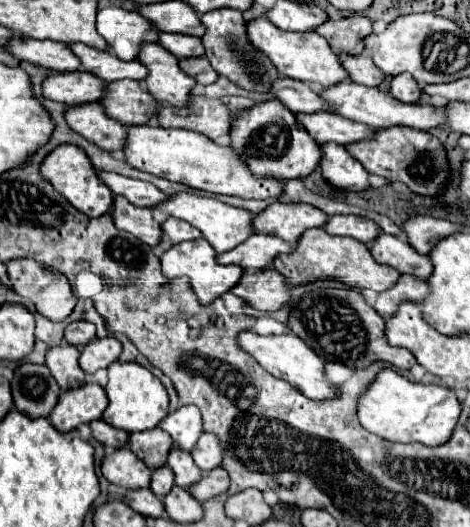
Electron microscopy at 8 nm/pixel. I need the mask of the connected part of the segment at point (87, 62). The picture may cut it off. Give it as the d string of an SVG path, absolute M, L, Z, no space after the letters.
M73 43L71 49L79 57L83 71L91 71L93 75L103 77L107 83L119 79L143 81L147 77L147 67L139 61L121 61L111 51L99 51L83 43Z

